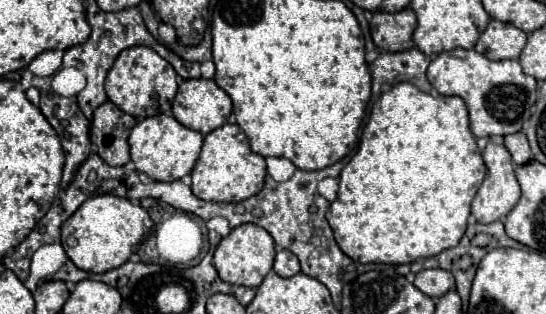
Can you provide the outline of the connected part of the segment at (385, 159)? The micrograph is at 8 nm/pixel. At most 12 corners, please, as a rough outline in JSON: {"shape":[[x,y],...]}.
{"shape":[[395,84],[327,212],[355,262],[463,238],[485,162],[459,96]]}

